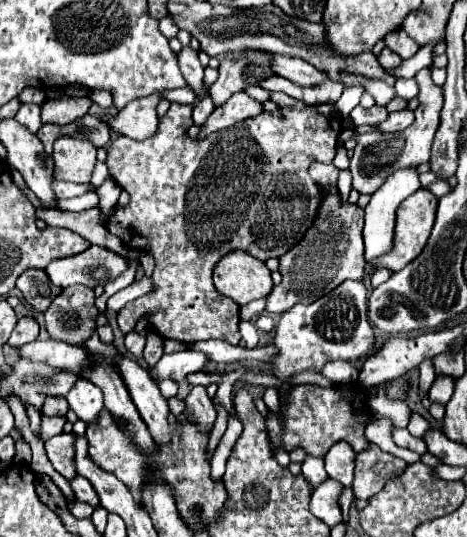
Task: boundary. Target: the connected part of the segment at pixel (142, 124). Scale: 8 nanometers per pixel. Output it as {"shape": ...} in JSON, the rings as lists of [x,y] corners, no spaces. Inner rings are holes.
{"shape":[[[161,90],[159,94],[151,94],[147,98],[133,100],[115,116],[103,116],[101,120],[107,122],[107,126],[111,126],[111,130],[117,134],[129,136],[133,140],[145,140],[153,136],[157,130],[159,118],[155,114],[155,106],[163,98],[163,94],[165,90]]]}

